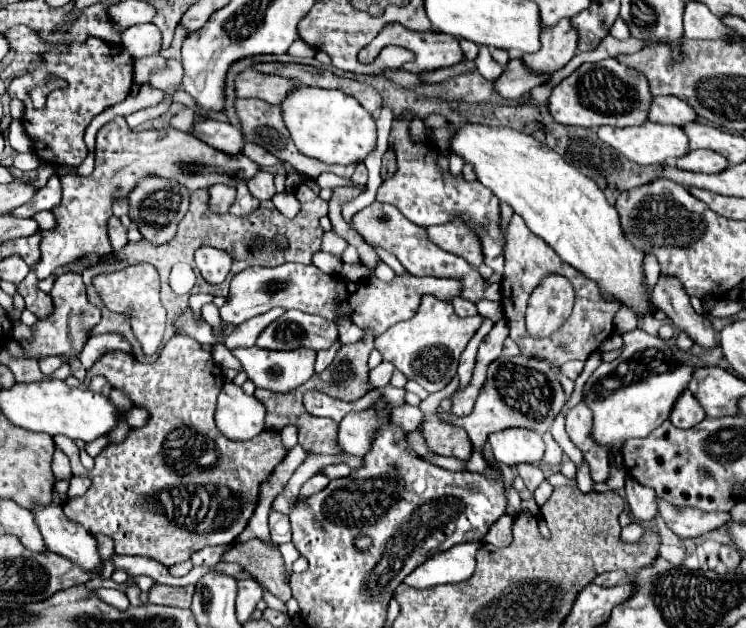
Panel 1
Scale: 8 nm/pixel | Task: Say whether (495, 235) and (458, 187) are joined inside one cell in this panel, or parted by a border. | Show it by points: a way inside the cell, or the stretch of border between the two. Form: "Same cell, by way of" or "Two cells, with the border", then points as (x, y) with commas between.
Same cell, by way of (471, 209), (470, 198)

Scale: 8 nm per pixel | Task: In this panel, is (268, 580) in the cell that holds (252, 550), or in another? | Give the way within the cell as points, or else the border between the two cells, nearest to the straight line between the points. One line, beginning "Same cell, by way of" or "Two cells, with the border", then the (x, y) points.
Same cell, by way of (266, 564)

